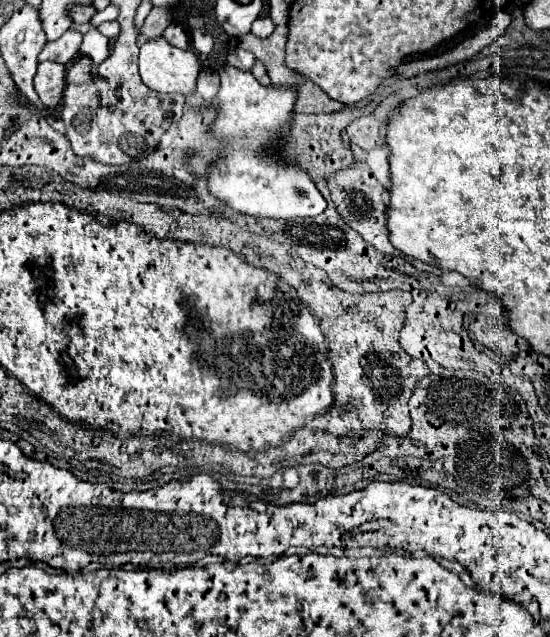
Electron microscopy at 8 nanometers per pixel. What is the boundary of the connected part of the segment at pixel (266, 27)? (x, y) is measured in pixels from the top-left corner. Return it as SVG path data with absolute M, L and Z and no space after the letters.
M259 16L257 20L253 22L251 32L253 32L255 36L259 36L259 38L267 38L267 36L271 36L271 34L275 32L275 28L277 28L277 24L271 20L271 16Z

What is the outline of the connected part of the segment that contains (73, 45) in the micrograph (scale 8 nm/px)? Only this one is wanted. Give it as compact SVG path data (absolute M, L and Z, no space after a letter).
M67 30L59 40L45 44L45 48L41 50L41 54L38 56L38 61L55 61L66 65L74 56L77 56L79 46L81 46L81 40L83 40L83 34L81 32Z

